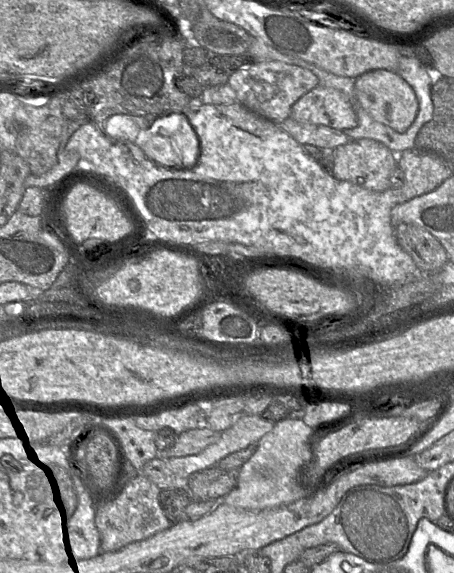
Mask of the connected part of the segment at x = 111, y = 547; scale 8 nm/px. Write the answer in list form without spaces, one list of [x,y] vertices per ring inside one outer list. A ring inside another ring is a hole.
[[[133,474],[121,493],[113,500],[97,505],[96,524],[103,552],[116,551],[124,546],[149,538],[171,526],[159,500],[161,489],[143,474]]]

